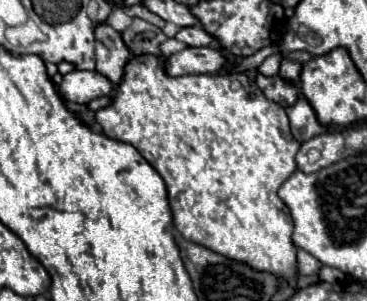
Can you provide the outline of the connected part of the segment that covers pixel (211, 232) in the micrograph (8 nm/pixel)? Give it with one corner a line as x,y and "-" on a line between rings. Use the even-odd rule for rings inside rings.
141,54
141,56
131,56
129,62
125,64
125,74
121,78
121,82
115,86
115,94
113,94
113,102
105,108
99,108
95,112
95,120
101,124
105,136
113,138
113,140
121,140
131,144
133,148
137,148
137,152
159,172
159,176
163,178
165,186
167,186
167,194
169,194
169,206
173,212
173,224
175,228
181,232
183,238
207,246
209,250
215,250
227,258
239,260
249,264
255,270
267,270
273,272
277,276
293,276
297,272
297,248
291,242
291,232
293,232
293,220
289,216
287,206
281,202
281,198
277,196
279,186
297,170
295,164
295,154
299,150
299,142
293,138
291,130
289,130
289,120
287,114
283,110
283,106
279,106
277,102
271,102
263,96
263,92
255,86
255,82
243,74
243,72
231,72
231,74
197,74
197,76
169,76
165,72
165,56
155,56
155,54

